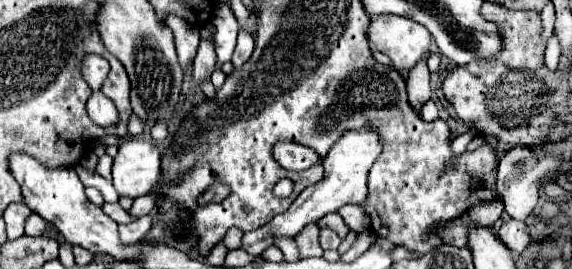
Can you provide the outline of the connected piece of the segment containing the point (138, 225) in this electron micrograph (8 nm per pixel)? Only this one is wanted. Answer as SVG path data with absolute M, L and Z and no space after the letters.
M142 216L130 224L120 224L120 238L124 244L134 244L134 242L140 242L150 228L152 228L150 218Z

